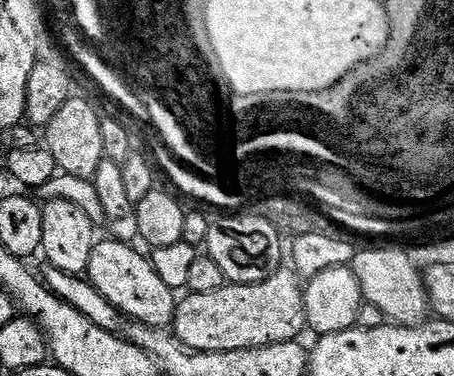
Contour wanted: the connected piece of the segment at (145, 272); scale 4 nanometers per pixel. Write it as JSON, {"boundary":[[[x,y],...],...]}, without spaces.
{"boundary":[[[109,241],[110,243],[95,242],[92,249],[92,257],[88,268],[88,282],[102,294],[108,302],[123,316],[131,315],[129,318],[135,323],[142,323],[148,327],[169,328],[174,322],[176,310],[175,288],[164,285],[160,273],[156,273],[153,262],[146,259],[138,251],[133,251],[129,242]]]}

